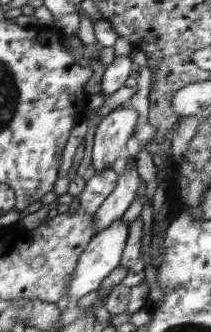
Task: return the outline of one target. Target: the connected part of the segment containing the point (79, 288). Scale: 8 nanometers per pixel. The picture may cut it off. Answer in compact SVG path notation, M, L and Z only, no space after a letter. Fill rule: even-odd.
M123 219L111 223L107 229L103 229L103 231L98 231L94 234L91 241L87 244L85 251L79 256L73 279L68 285L68 293L65 296L69 297L72 303L87 295L87 293L98 289L103 279L120 265L120 259L122 258L127 238L128 223L125 223Z

